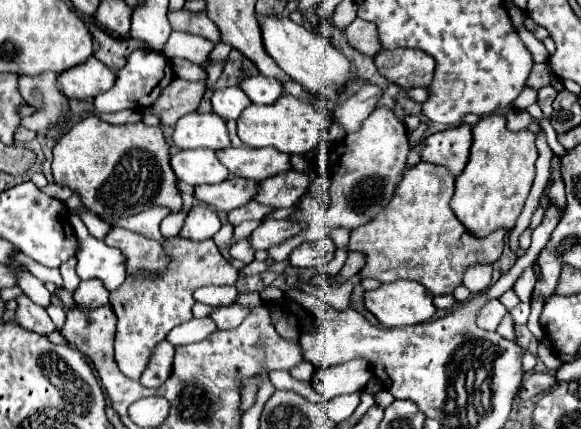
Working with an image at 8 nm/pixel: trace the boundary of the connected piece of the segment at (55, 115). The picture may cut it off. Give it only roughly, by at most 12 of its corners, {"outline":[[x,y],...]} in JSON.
{"outline":[[55,72],[21,76],[19,92],[39,108],[21,124],[33,132],[51,128],[67,98],[57,88]]}

